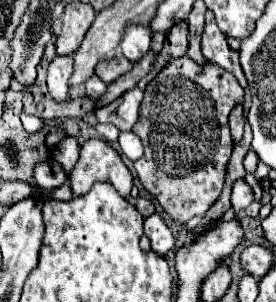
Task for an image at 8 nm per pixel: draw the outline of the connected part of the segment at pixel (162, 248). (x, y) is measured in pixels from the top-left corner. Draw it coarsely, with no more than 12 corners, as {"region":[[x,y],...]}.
{"region":[[159,214],[145,218],[153,250],[165,256],[175,238]]}

